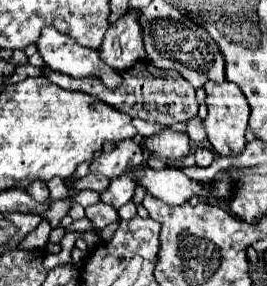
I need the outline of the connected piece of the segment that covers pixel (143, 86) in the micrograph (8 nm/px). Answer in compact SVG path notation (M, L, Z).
M140 61L136 63L136 67L132 67L132 71L124 71L122 77L124 77L124 83L116 89L106 89L98 79L72 79L70 75L64 75L64 73L58 73L58 71L52 71L48 67L44 67L44 75L58 87L62 89L72 89L72 91L84 91L88 95L94 95L96 99L112 105L114 109L118 111L124 111L128 113L130 117L140 117L144 121L150 121L150 123L160 123L164 127L172 127L174 123L178 121L186 121L190 117L194 117L198 113L198 101L196 101L196 95L194 95L194 87L182 79L180 73L168 69L158 69L158 67L152 67L152 63L148 61Z

